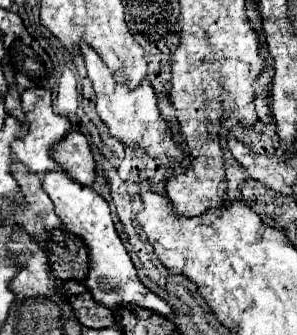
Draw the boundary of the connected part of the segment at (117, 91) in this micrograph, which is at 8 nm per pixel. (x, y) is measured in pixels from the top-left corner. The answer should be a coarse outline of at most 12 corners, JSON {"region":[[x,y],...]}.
{"region":[[80,40],[96,110],[120,142],[190,166],[152,82],[116,74]]}

